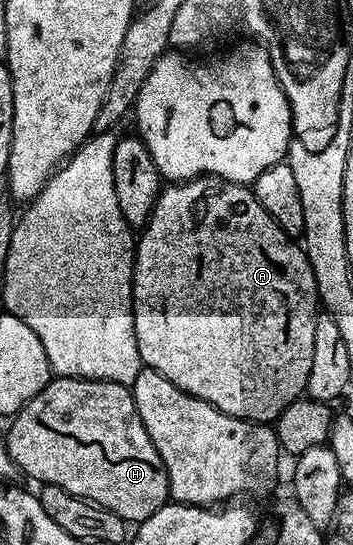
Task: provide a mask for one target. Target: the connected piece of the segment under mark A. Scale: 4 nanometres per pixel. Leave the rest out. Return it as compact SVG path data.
M207 176L169 183L162 188L148 224L136 238L133 254L133 322L144 368L154 369L184 393L203 399L227 415L241 417L244 421L273 423L286 407L305 393L307 375L311 371L311 351L315 351L315 323L318 316L317 284L304 248L294 238L288 237L277 226L275 219L267 215L267 211L263 211L252 188Z

